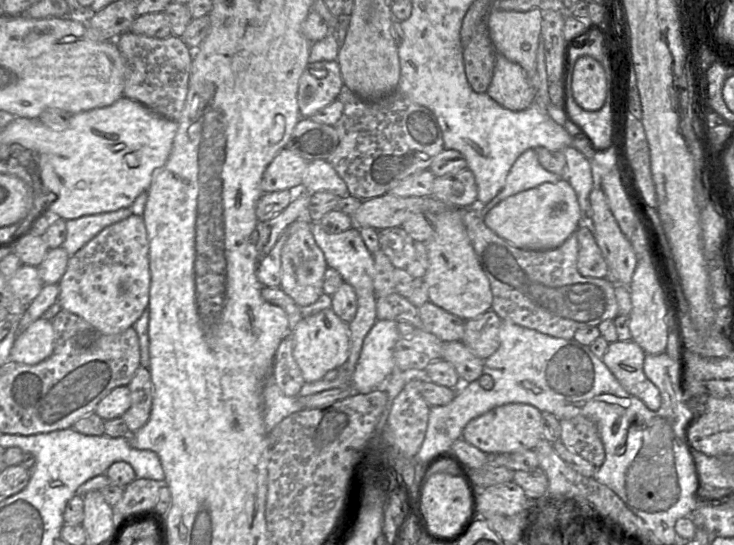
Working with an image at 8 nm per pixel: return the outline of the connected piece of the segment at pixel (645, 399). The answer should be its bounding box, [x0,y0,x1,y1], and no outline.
[602,340,661,410]

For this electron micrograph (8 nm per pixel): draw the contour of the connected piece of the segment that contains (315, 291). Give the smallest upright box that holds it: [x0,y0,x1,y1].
[280,216,328,306]

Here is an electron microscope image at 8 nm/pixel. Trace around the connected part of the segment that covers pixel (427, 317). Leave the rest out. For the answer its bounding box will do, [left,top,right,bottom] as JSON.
[418,302,465,342]

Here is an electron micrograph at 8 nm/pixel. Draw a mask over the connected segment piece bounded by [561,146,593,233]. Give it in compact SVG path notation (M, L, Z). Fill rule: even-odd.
M571 146L565 147L562 151L566 157L567 170L566 177L561 178L566 179L574 189L580 205L582 225L589 228L593 233L592 208L590 204L590 192L593 187L593 178L589 159L587 159L579 150Z

